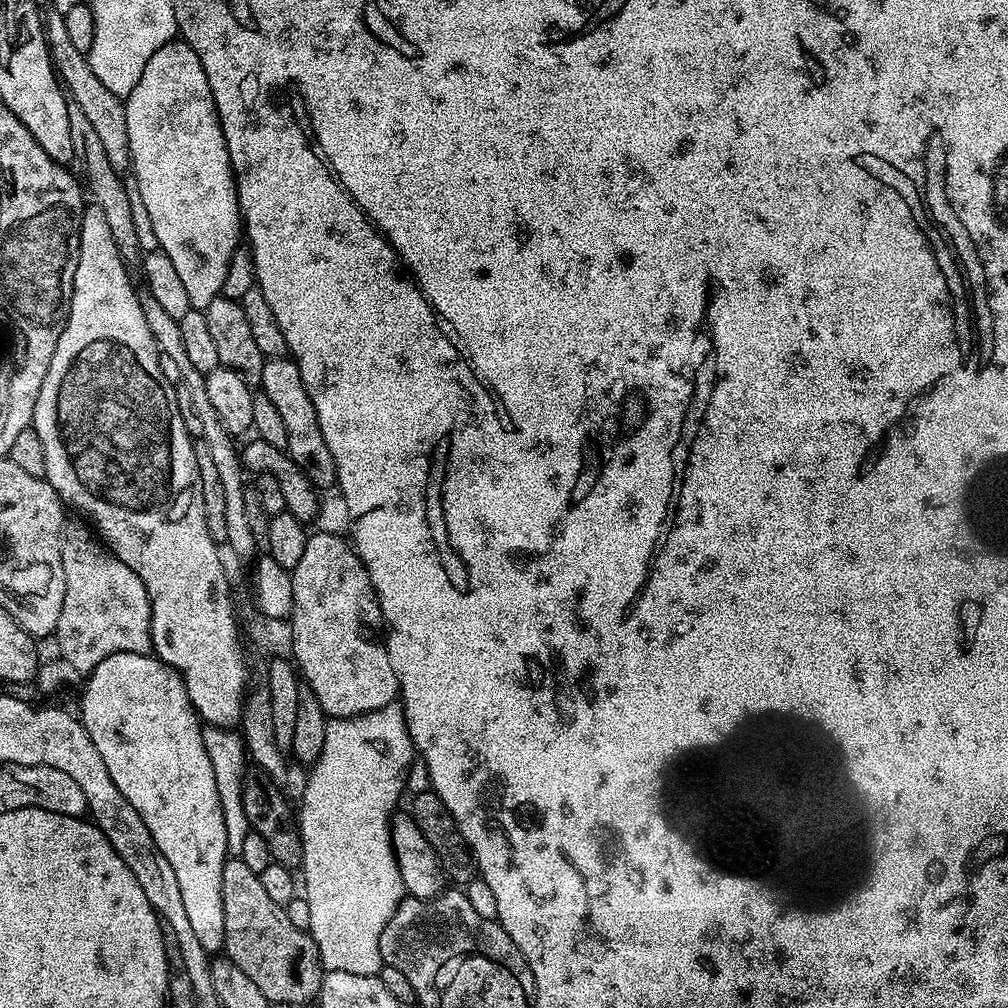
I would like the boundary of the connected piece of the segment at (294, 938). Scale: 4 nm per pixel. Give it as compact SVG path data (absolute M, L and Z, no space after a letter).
M230 858L222 870L222 910L226 913L226 934L223 951L239 970L247 975L262 990L269 1005L276 1004L308 1004L320 994L322 969L320 955L311 935L298 930L294 922L290 922L285 905L273 902L266 894L260 881L260 873L250 870L246 862L238 858Z

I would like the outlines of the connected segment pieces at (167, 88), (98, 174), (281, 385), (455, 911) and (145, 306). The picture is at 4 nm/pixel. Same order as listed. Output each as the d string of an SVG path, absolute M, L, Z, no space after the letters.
M182 38L166 42L166 46L154 50L150 62L146 62L146 70L142 70L142 78L138 78L138 86L134 86L134 90L130 90L130 94L124 100L124 109L126 110L126 134L130 134L130 150L132 151L130 168L138 180L139 193L142 194L143 203L147 207L147 213L150 214L151 225L154 226L154 232L157 234L159 251L164 252L166 258L170 258L170 262L174 262L193 309L206 309L210 306L210 302L214 302L216 296L223 293L230 258L234 250L242 244L242 221L236 193L236 176L232 173L226 138L222 134L218 110L214 106L214 94L210 90L210 82L206 79L206 70L202 70L202 62L198 62L196 51Z
M65 93L66 112L69 115L70 125L70 142L73 143L73 157L79 160L82 170L89 181L86 181L86 190L89 197L102 210L106 217L106 222L109 223L110 234L114 237L115 245L118 246L119 254L125 260L127 265L133 266L141 261L142 251L138 244L138 237L132 219L130 201L126 195L123 179L119 171L110 166L109 158L106 155L106 150L103 149L103 143L99 139L99 135L95 132L94 126L83 113L82 106L74 100L73 96Z
M287 355L273 356L265 359L260 371L259 387L274 402L278 415L286 426L286 449L288 457L310 478L317 489L333 487L336 484L336 463L334 454L330 454L330 446L326 446L326 438L322 438L322 426L318 426L318 414L314 410L314 402L310 402L310 394L306 394L306 386L302 386L302 374L295 360Z
M445 890L429 900L405 895L394 910L390 922L386 922L382 930L381 961L394 966L394 970L399 970L401 974L406 974L410 986L418 994L424 994L448 963L451 965L459 961L465 954L491 956L504 964L521 982L527 981L530 973L524 955L518 946L514 946L510 934L506 934L499 920L479 915L470 906L464 890L452 891L456 892Z
M141 295L140 305L146 314L146 322L150 326L150 334L156 339L156 347L161 352L170 354L175 359L177 365L179 365L182 383L190 388L194 414L198 414L198 418L202 420L202 444L203 447L210 450L210 459L214 461L214 470L218 470L218 482L222 482L222 498L226 498L227 547L232 547L240 556L255 557L257 551L254 535L246 520L246 498L244 497L246 491L246 484L244 484L246 469L242 463L241 453L238 451L237 441L226 430L226 426L222 426L222 421L218 418L218 413L214 410L214 405L210 402L209 395L206 394L206 386L204 385L205 373L194 370L194 365L190 362L189 355L186 354L186 346L182 343L180 322L170 318L170 314L166 314L166 310L162 310L161 303L156 302L152 295Z

